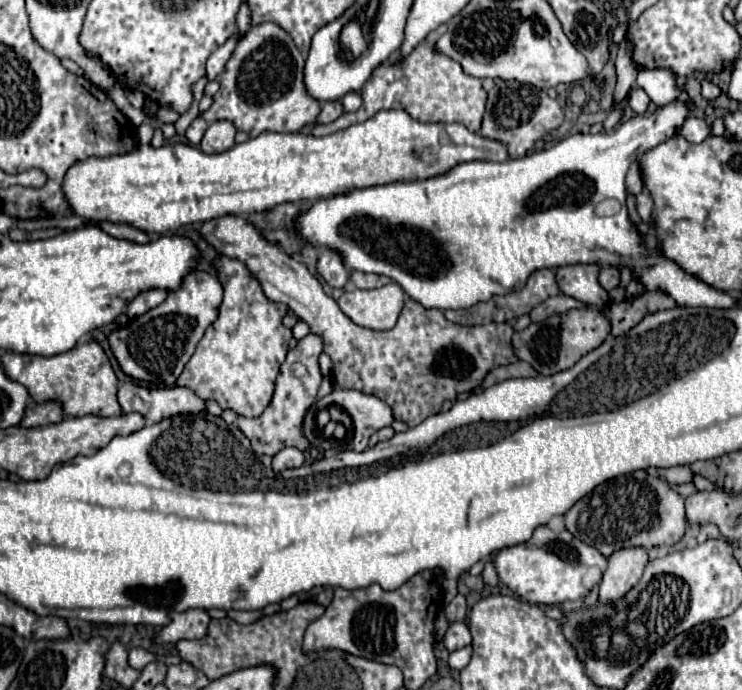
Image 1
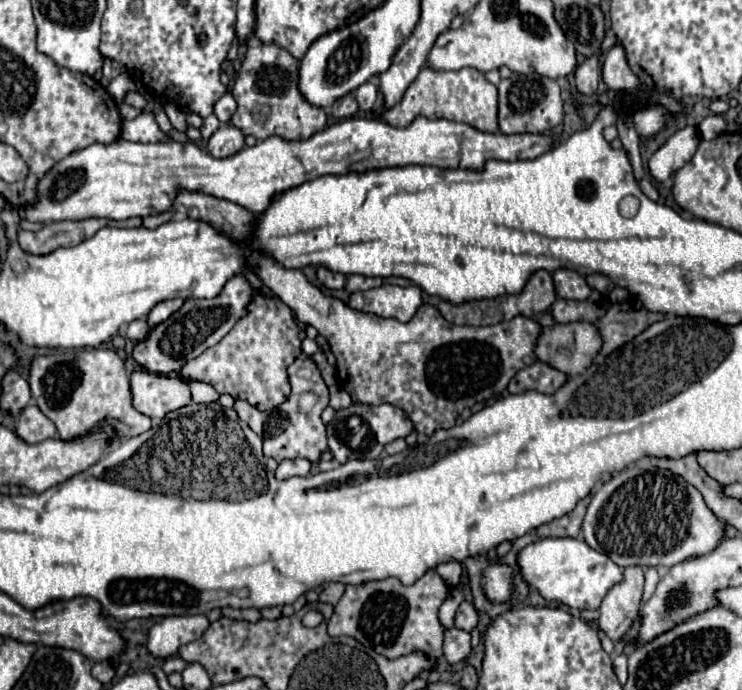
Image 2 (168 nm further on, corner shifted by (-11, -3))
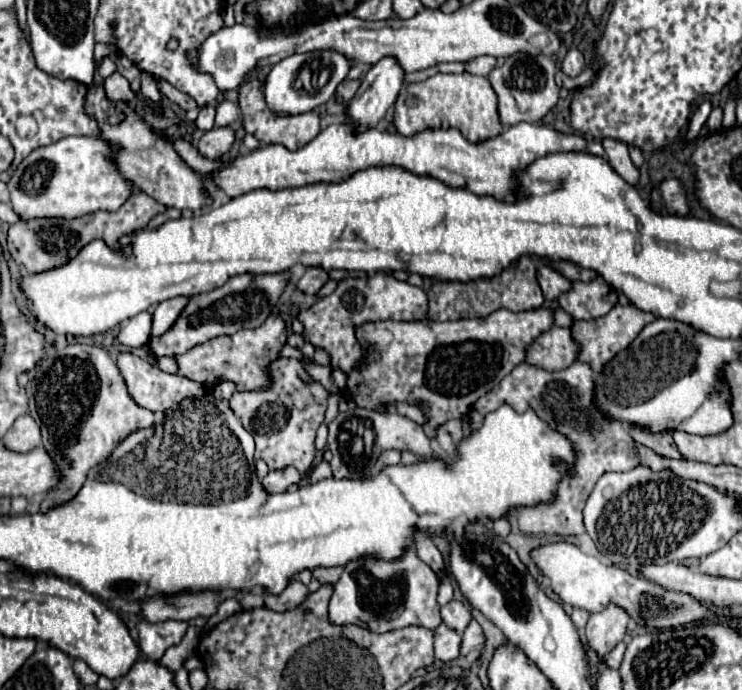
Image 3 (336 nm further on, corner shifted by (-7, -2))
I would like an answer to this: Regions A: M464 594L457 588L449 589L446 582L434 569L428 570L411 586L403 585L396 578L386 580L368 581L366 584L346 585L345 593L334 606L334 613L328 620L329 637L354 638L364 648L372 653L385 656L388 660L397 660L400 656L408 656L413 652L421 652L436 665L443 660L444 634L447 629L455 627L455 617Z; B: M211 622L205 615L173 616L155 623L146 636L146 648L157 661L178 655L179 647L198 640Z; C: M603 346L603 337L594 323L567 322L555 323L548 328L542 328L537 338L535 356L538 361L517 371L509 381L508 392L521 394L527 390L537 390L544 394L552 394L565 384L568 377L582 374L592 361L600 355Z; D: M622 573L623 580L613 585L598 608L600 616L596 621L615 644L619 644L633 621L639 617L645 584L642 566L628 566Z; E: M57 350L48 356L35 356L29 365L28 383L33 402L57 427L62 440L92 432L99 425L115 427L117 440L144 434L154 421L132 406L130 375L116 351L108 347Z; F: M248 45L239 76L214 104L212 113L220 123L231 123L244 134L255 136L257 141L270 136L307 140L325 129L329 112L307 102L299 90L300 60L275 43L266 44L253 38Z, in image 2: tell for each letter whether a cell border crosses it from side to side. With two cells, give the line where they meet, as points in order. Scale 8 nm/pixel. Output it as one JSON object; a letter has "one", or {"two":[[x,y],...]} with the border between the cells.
{"A":{"two":[[450,589],[439,606],[437,614],[440,624],[445,630]]},"B":"one","C":{"two":[[538,361],[542,361],[562,371],[567,377]]},"D":"one","E":"one","F":{"two":[[228,88],[236,104],[230,116],[230,122]]}}

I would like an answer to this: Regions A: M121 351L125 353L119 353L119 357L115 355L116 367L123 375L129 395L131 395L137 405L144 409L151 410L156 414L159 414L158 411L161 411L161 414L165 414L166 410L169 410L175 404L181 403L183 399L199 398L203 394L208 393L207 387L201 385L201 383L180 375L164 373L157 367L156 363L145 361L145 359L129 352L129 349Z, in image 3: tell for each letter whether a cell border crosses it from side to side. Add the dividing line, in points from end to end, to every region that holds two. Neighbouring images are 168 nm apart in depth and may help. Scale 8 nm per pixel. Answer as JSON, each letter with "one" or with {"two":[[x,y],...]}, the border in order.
{"A":"one"}

